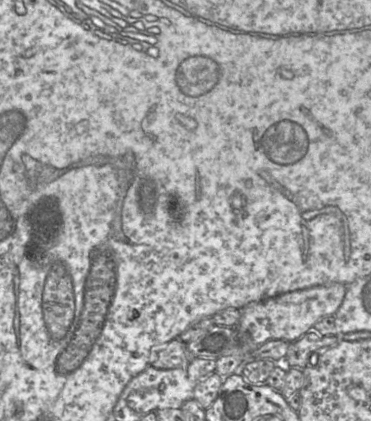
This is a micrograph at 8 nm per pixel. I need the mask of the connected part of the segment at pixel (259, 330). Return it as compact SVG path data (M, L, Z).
M342 283L318 285L251 302L238 309L240 319L235 328L239 332L240 353L218 358L215 373L223 378L231 374L242 376L243 363L259 346L270 340L284 340L289 343L298 340L312 330L317 321L335 315L343 302L346 290L347 285Z

